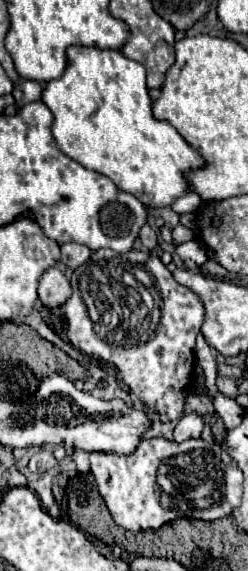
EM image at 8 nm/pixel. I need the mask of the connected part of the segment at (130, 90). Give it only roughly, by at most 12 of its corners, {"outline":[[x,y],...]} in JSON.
{"outline":[[67,48],[43,88],[63,154],[145,206],[203,158],[155,120],[145,68]]}

